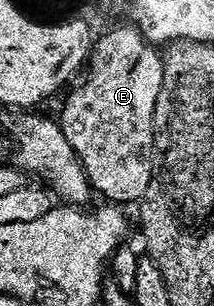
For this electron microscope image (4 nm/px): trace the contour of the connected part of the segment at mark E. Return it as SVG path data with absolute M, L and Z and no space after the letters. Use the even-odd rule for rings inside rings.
M126 23L120 29L111 29L103 38L94 42L89 64L86 66L87 78L80 89L75 89L63 105L61 124L63 134L79 156L79 162L87 172L92 190L103 196L104 202L120 207L134 206L142 202L155 166L155 112L157 95L161 95L163 82L163 53L152 45L134 24Z

